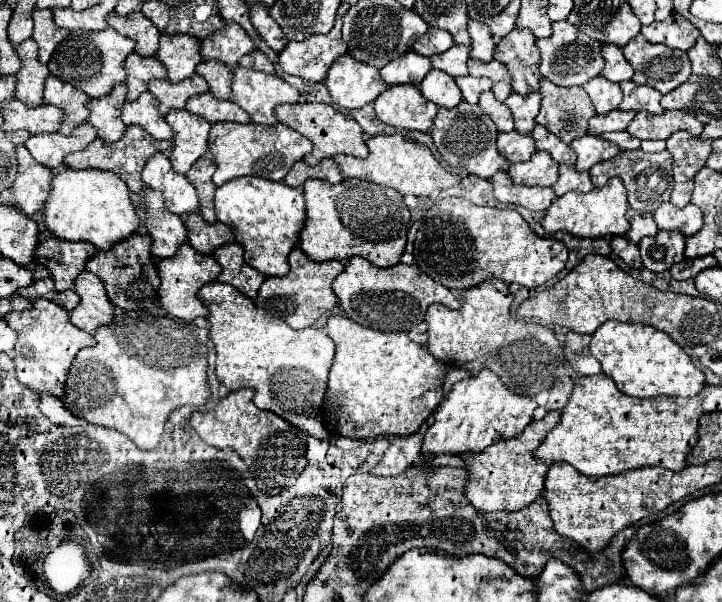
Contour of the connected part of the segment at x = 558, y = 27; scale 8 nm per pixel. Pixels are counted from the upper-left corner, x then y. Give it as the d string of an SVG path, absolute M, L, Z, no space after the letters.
M555 21L553 35L547 39L537 39L537 47L541 49L541 75L561 87L585 85L589 79L601 75L605 65L605 59L601 57L599 41L589 39L569 21Z

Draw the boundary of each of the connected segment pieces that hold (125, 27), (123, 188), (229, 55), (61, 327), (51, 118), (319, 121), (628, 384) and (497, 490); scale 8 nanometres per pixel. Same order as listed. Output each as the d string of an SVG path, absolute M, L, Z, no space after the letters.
M135 11L129 17L109 13L107 21L109 21L109 27L113 27L117 33L135 41L135 53L139 53L143 57L149 57L149 55L153 57L157 53L161 31L157 27L153 27L151 21L145 19L145 15L141 11Z
M65 169L53 175L49 197L43 205L43 221L47 229L67 241L87 241L99 251L111 249L119 239L135 233L139 217L135 213L127 185L109 171L73 171Z
M227 21L223 29L213 33L213 37L201 41L199 53L203 59L217 59L227 67L237 67L239 59L251 51L255 51L255 43L241 29L241 25Z
M35 299L33 307L21 313L9 313L3 317L11 329L19 333L19 339L15 343L15 369L17 379L31 387L33 391L51 393L55 397L65 395L65 379L67 371L73 363L73 357L79 349L89 347L95 343L95 337L87 331L81 331L69 323L69 313L61 309L57 303L49 299Z
M13 99L5 101L1 107L3 115L3 129L5 131L17 131L25 129L31 135L33 133L55 133L59 131L63 113L61 109L53 105L39 105L39 107L27 107L25 103Z
M291 103L291 105L279 105L275 109L275 117L281 123L285 123L291 129L299 131L301 135L305 135L313 143L311 153L307 153L307 157L303 157L307 161L307 165L317 165L321 159L333 157L335 153L345 153L345 155L353 155L353 157L367 157L365 133L361 129L361 125L353 117L343 115L341 111L333 109L331 105L325 105L325 103Z
M605 321L593 333L589 351L601 363L601 371L615 381L621 393L629 397L693 397L705 387L705 375L693 365L691 357L667 333L649 325Z
M549 411L543 419L531 421L517 437L495 441L493 445L489 445L489 449L483 449L481 453L459 455L469 473L463 487L469 503L479 511L519 511L541 497L549 465L545 465L541 459L535 459L533 451L537 449L541 439L545 439L545 435L557 425L557 421L559 413Z

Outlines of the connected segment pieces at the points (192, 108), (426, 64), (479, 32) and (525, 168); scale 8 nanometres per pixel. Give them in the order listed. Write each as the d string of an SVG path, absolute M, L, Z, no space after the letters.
M211 93L195 95L187 101L185 109L193 115L203 117L209 123L219 123L219 121L235 121L235 123L249 123L251 117L237 107L233 101L219 101Z
M409 51L409 53L393 59L389 65L385 65L381 69L381 77L387 85L401 85L401 83L419 85L429 71L431 71L431 59L425 55L419 55L415 51Z
M471 19L467 23L467 31L471 35L469 57L481 59L481 61L491 61L493 59L493 51L495 51L495 43L493 43L489 27L485 23L479 23L479 21Z
M535 151L529 161L509 167L509 177L517 185L551 187L557 181L557 163L545 151Z

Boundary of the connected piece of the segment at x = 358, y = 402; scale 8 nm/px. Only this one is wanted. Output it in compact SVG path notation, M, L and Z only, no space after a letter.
M329 315L325 329L337 347L323 401L323 421L329 425L329 431L337 435L349 435L351 439L375 439L381 435L393 437L417 433L425 419L443 401L441 385L449 367L443 361L435 359L425 347L413 343L407 333L373 331L343 315Z

